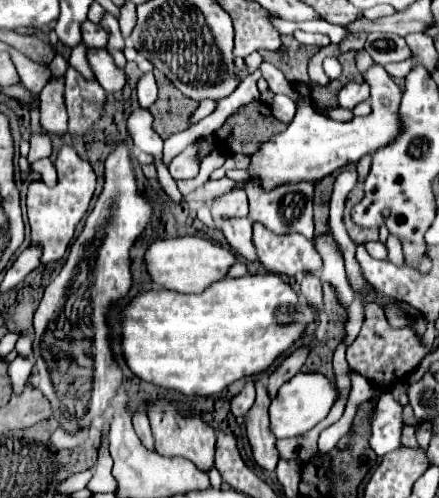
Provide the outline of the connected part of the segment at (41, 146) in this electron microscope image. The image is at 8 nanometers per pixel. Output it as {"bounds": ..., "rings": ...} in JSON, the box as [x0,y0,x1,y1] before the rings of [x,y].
{"bounds":[27,131,51,165],"rings":[[[45,131],[43,135],[33,135],[31,137],[31,149],[29,149],[29,155],[27,155],[27,161],[29,165],[37,159],[43,159],[43,157],[49,157],[51,153],[51,139],[49,139],[49,133]]]}

